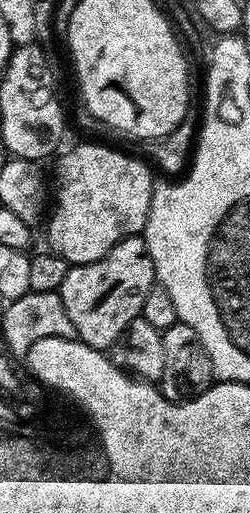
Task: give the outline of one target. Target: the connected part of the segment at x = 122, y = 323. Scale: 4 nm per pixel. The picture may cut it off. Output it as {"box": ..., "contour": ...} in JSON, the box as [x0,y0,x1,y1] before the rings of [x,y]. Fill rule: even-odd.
{"box":[59,235,155,353],"contour":[[[143,235],[128,236],[94,262],[71,265],[59,293],[70,322],[74,322],[76,339],[102,353],[115,349],[130,324],[139,317],[142,302],[146,302],[146,294],[150,294],[155,283],[154,262]]]}

